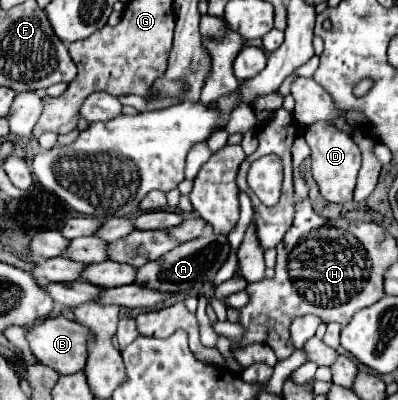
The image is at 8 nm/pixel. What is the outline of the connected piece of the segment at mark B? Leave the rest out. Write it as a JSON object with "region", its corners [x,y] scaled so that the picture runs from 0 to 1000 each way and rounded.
{"region":[[[126,793],[70,823],[70,858],[95,903],[156,938],[181,938],[211,923],[221,898],[221,853],[231,853],[231,833],[211,813],[171,803],[161,793]]]}

